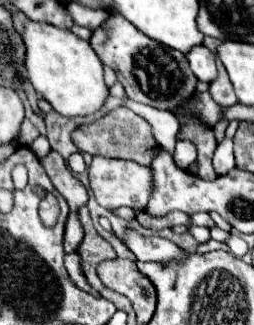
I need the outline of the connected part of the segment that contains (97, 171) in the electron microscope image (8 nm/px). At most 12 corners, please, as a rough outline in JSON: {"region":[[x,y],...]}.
{"region":[[94,157],[90,189],[102,207],[144,209],[150,167]]}

